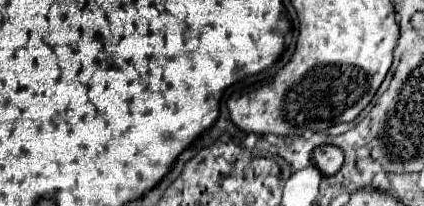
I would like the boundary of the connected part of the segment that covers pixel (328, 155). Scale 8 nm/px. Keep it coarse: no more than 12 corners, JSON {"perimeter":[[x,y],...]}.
{"perimeter":[[316,147],[312,157],[322,175],[338,173],[342,149]]}

